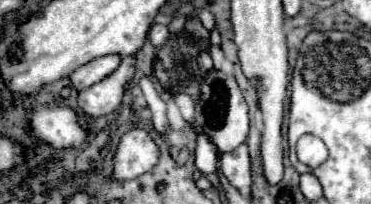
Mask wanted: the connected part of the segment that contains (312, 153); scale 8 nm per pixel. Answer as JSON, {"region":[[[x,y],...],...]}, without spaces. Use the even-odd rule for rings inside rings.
{"region":[[[302,135],[296,149],[300,151],[300,159],[308,165],[308,167],[316,167],[322,165],[328,157],[328,149],[322,143],[322,139],[314,137],[314,135]]]}

